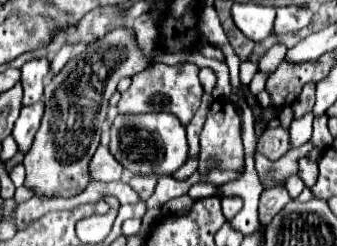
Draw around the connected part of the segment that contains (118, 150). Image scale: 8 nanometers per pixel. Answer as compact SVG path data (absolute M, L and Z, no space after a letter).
M172 113L120 115L110 129L110 153L134 175L172 175L188 159L186 129Z

